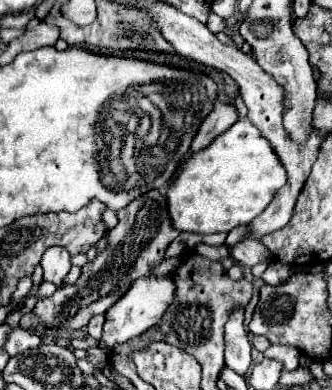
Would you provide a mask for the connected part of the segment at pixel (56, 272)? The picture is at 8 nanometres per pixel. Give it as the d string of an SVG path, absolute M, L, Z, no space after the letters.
M58 246L46 248L46 252L42 254L42 260L40 260L40 266L44 270L44 280L60 286L62 278L68 274L68 270L72 266L70 254L64 248L58 248Z

